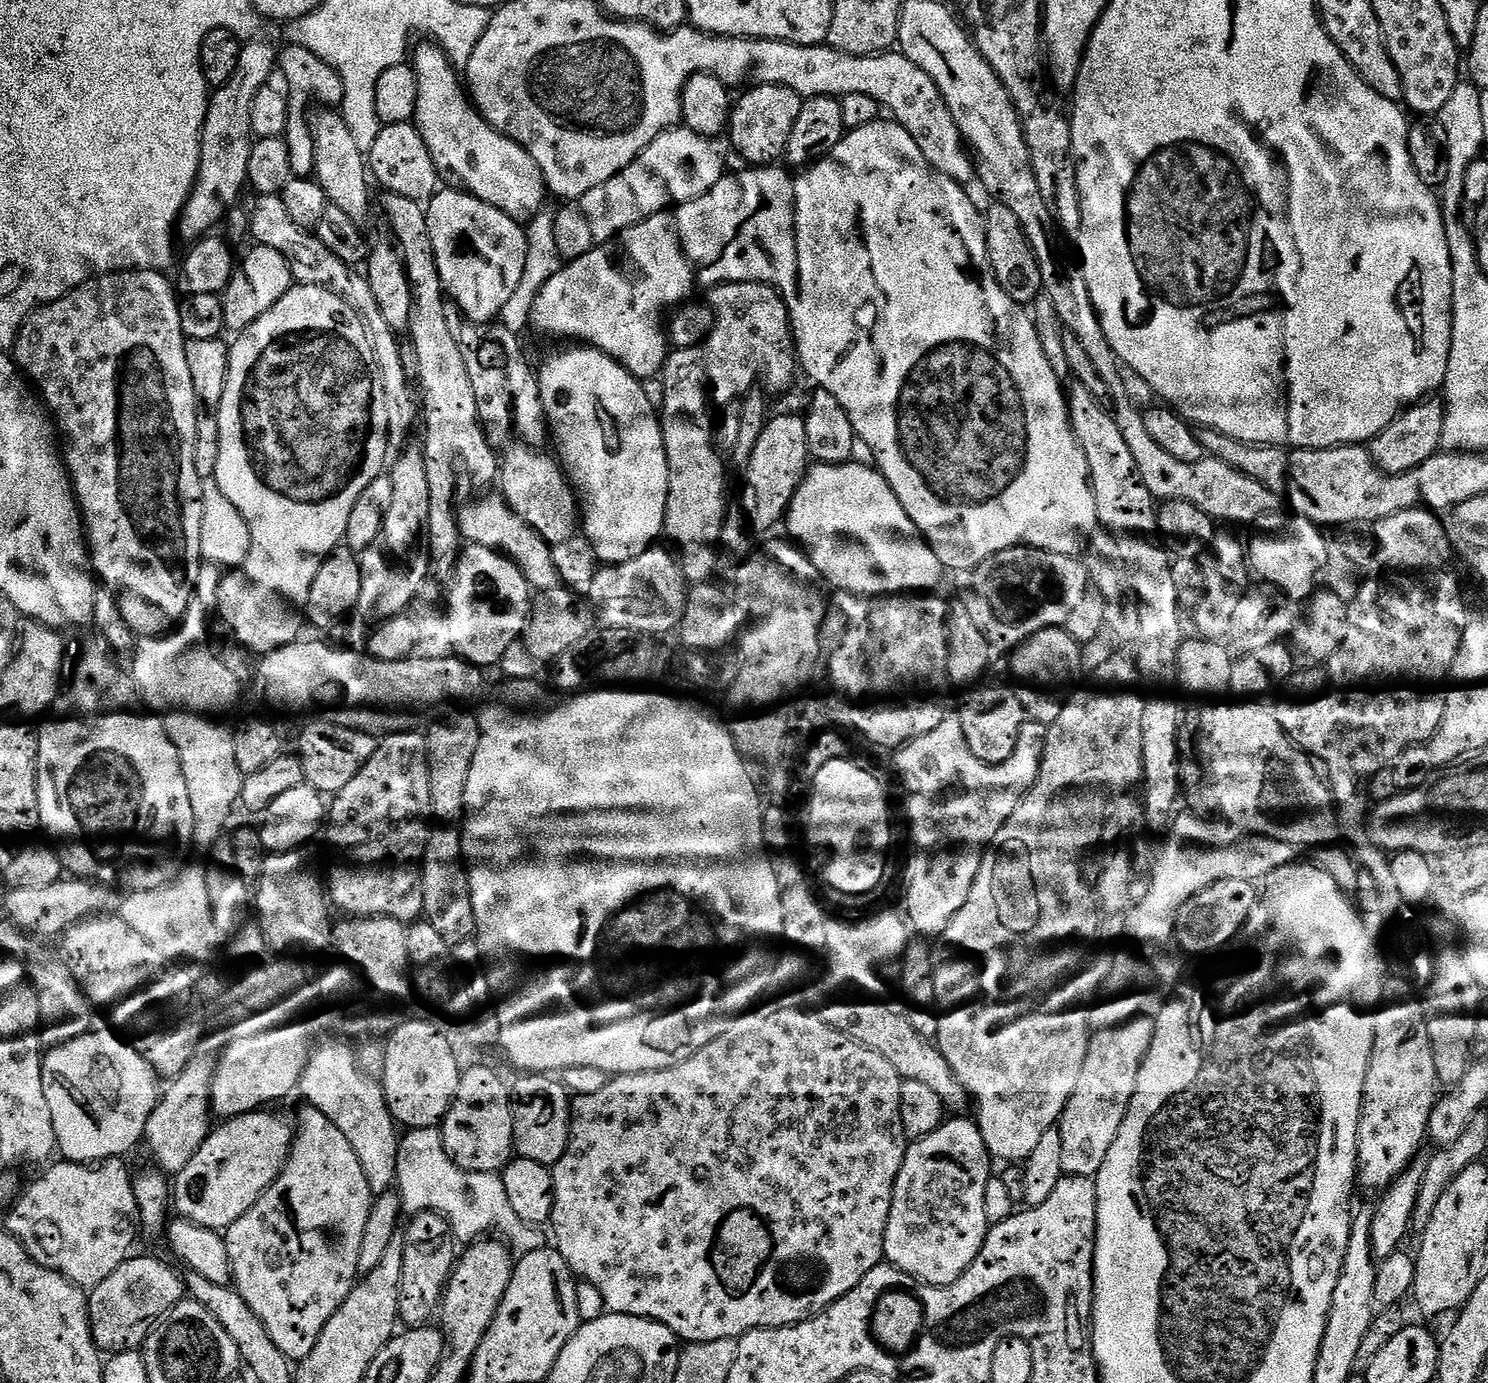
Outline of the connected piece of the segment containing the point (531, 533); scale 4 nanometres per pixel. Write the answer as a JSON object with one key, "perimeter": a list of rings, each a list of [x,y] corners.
{"perimeter":[[[503,495],[488,496],[477,504],[468,504],[459,509],[460,535],[467,543],[481,544],[487,548],[495,548],[510,557],[522,570],[529,585],[533,589],[545,592],[560,584],[558,570],[554,570],[552,561],[552,549],[537,532],[513,510]]]}

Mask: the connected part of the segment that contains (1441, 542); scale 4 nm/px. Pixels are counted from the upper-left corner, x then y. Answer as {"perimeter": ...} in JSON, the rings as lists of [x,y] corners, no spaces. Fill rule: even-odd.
{"perimeter":[[[1421,506],[1407,508],[1390,518],[1377,520],[1374,525],[1376,538],[1375,563],[1385,564],[1388,570],[1440,570],[1452,556],[1449,529],[1437,513]],[[1448,536],[1449,540],[1448,541]],[[1452,543],[1452,544],[1451,544]]]}

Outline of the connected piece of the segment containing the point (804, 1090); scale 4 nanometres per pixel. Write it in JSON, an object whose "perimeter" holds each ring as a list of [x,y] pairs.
{"perimeter":[[[800,1008],[776,1010],[773,1016],[768,1016],[757,1024],[748,1024],[741,1032],[725,1031],[723,1036],[710,1042],[701,1052],[695,1052],[689,1060],[678,1066],[657,1072],[639,1072],[633,1076],[612,1076],[608,1085],[598,1094],[578,1096],[572,1100],[572,1121],[566,1154],[562,1154],[560,1161],[550,1168],[554,1198],[550,1236],[552,1240],[556,1239],[554,1247],[562,1254],[562,1258],[566,1258],[566,1262],[572,1268],[572,1275],[583,1283],[594,1286],[595,1290],[602,1294],[604,1307],[611,1315],[656,1320],[688,1344],[736,1340],[755,1328],[785,1328],[791,1324],[801,1324],[803,1320],[808,1320],[819,1312],[827,1312],[831,1304],[850,1294],[850,1290],[854,1290],[854,1286],[858,1286],[858,1282],[862,1282],[862,1278],[866,1278],[866,1274],[870,1274],[870,1270],[874,1270],[874,1266],[878,1266],[884,1260],[884,1235],[886,1222],[890,1218],[890,1202],[894,1198],[894,1182],[898,1178],[898,1170],[902,1170],[904,1155],[910,1143],[908,1137],[904,1135],[902,1126],[902,1081],[898,1070],[894,1070],[894,1066],[890,1066],[890,1062],[886,1062],[882,1054],[874,1054],[861,1044],[847,1040],[842,1034],[825,1026],[819,1015],[812,1013],[811,1016],[804,1011]]]}

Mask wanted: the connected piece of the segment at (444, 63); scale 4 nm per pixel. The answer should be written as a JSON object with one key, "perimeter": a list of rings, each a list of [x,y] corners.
{"perimeter":[[[435,43],[421,44],[424,45],[414,52],[418,78],[414,123],[422,134],[422,142],[426,142],[430,150],[430,158],[434,158],[436,171],[445,177],[453,176],[463,191],[471,192],[510,218],[521,222],[531,220],[545,207],[544,175],[538,170],[538,162],[534,162],[518,142],[506,138],[480,117],[448,55]]]}

